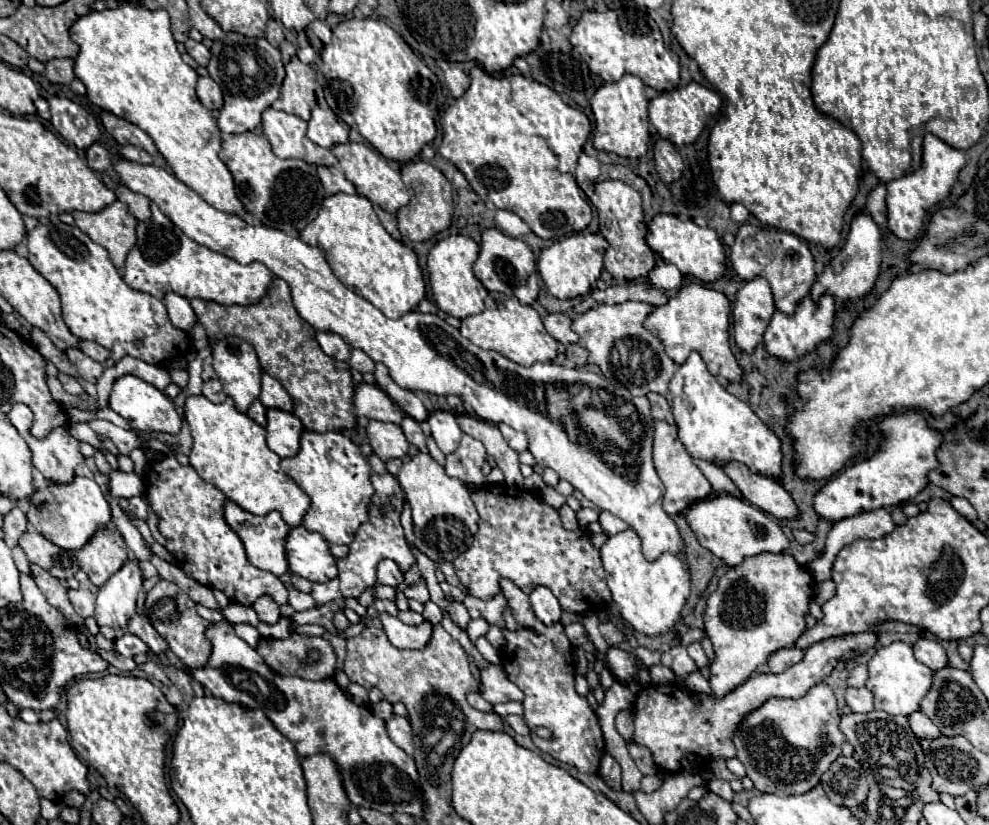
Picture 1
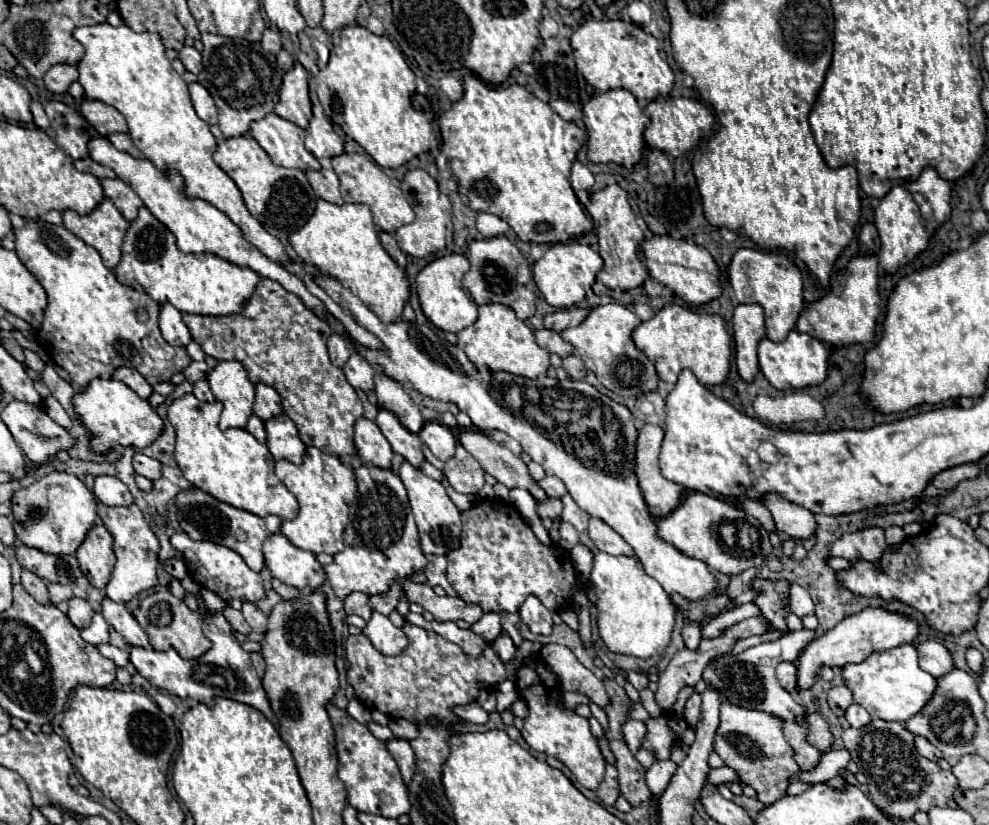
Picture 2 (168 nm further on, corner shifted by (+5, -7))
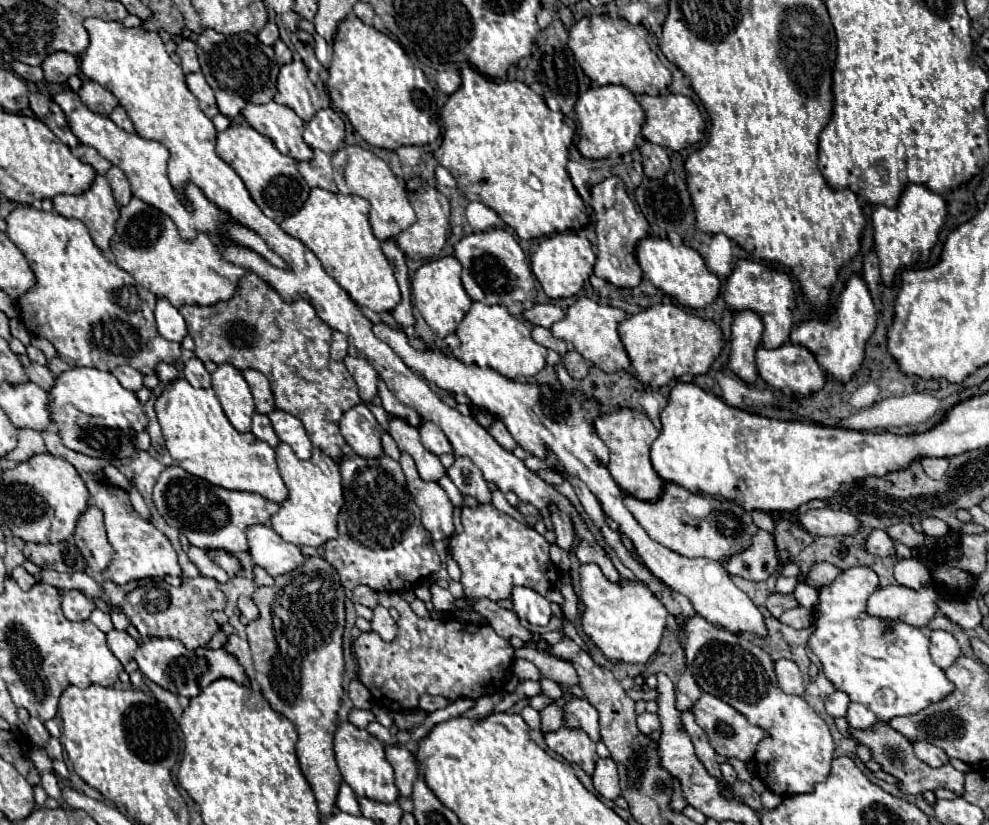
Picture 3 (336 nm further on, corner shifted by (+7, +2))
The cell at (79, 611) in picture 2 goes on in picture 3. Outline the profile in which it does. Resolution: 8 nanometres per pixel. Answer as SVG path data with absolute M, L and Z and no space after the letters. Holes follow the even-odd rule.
M62 591L62 611L70 621L84 621L94 611L94 603L80 591Z

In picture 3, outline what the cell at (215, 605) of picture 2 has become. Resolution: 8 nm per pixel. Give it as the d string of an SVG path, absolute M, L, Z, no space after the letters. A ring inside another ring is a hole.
M184 577L180 587L172 587L164 581L164 589L160 589L160 579L138 585L134 591L126 595L122 609L142 638L146 638L146 635L170 637L182 641L186 649L198 649L204 647L218 633L220 625L212 619L212 611L224 609L224 605L224 593L218 589L218 583L214 579Z

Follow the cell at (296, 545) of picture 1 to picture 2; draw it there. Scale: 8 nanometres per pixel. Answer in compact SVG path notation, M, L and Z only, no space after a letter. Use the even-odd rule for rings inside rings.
M272 534L264 542L264 558L272 576L298 590L316 590L326 582L326 572L314 554L296 548L284 534Z

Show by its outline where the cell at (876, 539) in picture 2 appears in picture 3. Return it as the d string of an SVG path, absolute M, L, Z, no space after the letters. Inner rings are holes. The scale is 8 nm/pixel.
M874 529L866 541L866 549L872 553L872 555L878 555L878 557L888 557L888 555L894 555L896 549L894 549L894 543L892 539L886 535L886 531L882 529Z

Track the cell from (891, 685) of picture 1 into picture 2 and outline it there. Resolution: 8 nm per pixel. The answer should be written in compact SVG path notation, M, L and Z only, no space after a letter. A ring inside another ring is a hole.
M902 644L884 652L870 654L860 664L848 664L842 668L846 686L854 694L854 702L864 706L872 718L906 722L910 716L918 714L924 704L932 698L936 690L936 678L920 670L918 654L912 644Z

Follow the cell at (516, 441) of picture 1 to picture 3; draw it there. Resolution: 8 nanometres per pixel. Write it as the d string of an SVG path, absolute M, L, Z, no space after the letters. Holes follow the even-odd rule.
M494 421L488 431L490 431L490 435L492 435L504 449L508 449L508 451L512 451L512 449L518 445L502 421Z

